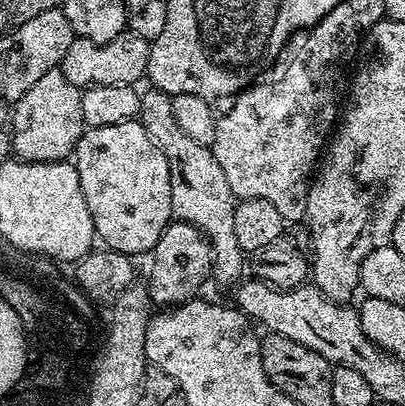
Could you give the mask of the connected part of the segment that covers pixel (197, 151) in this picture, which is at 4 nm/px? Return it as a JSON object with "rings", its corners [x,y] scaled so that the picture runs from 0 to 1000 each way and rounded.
{"rings":[[[375,212],[360,219],[348,227],[343,293],[353,320],[363,320],[363,340],[373,340],[402,389],[412,389],[412,419],[422,429],[427,532],[444,549],[481,557],[504,581],[516,584],[526,618],[523,687],[536,687],[546,700],[583,702],[598,687],[595,667],[602,660],[607,667],[610,631],[580,586],[580,485],[570,458],[560,458],[551,416],[541,399],[531,399],[523,362],[462,340],[462,330],[442,320],[432,281],[422,273],[427,239]]]}

